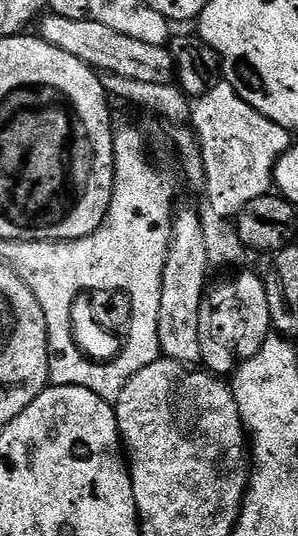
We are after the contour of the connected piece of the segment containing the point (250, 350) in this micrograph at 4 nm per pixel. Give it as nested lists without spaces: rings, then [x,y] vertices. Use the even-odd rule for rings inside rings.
[[[241,273],[214,290],[212,288],[201,301],[200,362],[214,375],[223,377],[232,374],[238,365],[253,358],[262,349],[272,329],[264,280],[253,273]]]

